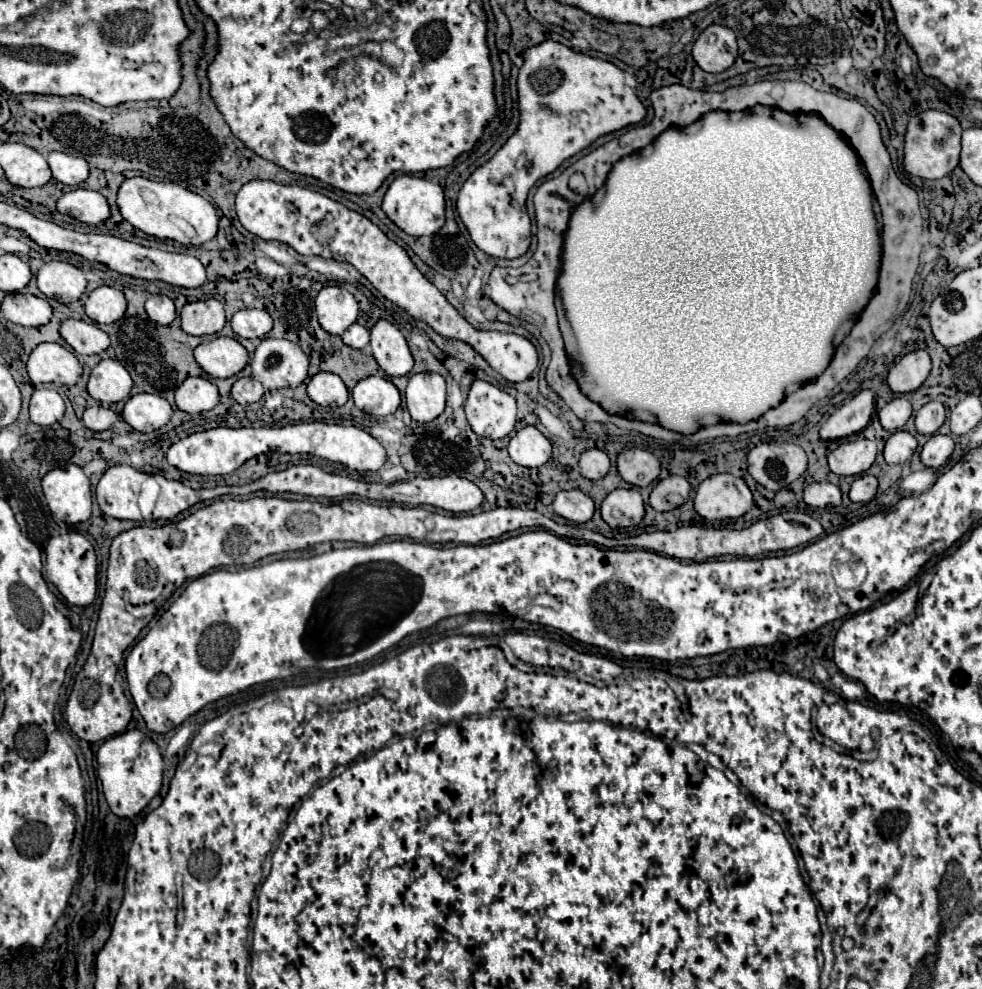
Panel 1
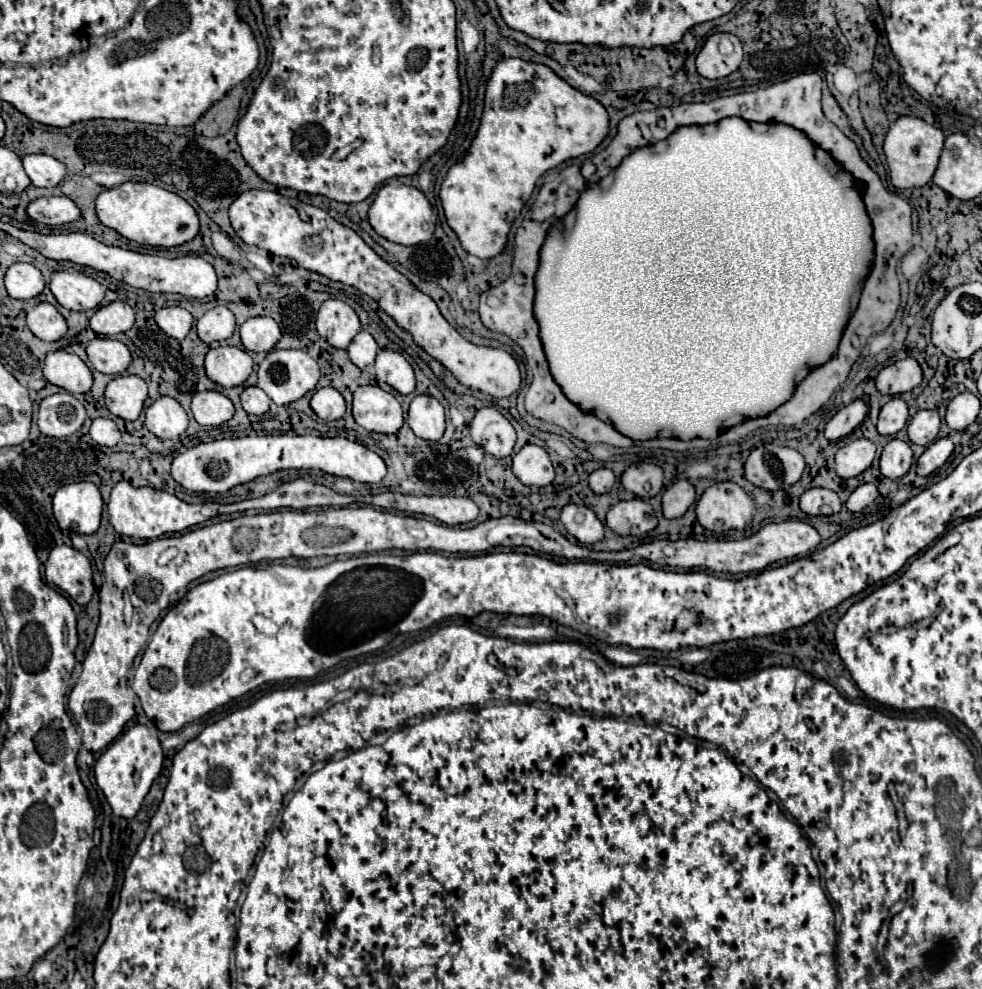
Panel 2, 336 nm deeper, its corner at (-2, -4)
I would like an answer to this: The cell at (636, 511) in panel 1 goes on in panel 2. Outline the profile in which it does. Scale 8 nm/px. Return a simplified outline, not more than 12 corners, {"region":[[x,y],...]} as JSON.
{"region":[[644,499],[618,501],[606,525],[618,535],[642,535],[658,525]]}

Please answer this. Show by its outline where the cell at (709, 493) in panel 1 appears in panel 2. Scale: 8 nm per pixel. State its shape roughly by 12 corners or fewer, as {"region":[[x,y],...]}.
{"region":[[732,481],[698,499],[696,517],[708,531],[744,529],[754,501]]}

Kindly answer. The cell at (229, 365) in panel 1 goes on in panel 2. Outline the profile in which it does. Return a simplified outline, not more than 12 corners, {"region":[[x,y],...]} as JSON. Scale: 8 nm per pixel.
{"region":[[220,345],[206,353],[206,375],[222,387],[250,377],[252,357]]}

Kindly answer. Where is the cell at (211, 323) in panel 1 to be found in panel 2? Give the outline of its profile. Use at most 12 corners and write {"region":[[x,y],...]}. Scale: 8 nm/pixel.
{"region":[[228,307],[206,311],[196,323],[204,343],[232,337],[236,319]]}

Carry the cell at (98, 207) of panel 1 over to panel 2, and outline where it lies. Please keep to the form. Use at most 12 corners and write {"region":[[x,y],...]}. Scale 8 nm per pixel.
{"region":[[40,197],[28,203],[26,215],[56,227],[76,221],[80,209],[72,199]]}

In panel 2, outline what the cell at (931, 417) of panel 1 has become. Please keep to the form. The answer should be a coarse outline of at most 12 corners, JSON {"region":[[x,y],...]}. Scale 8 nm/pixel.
{"region":[[918,411],[908,423],[908,439],[930,445],[940,431],[936,411]]}

